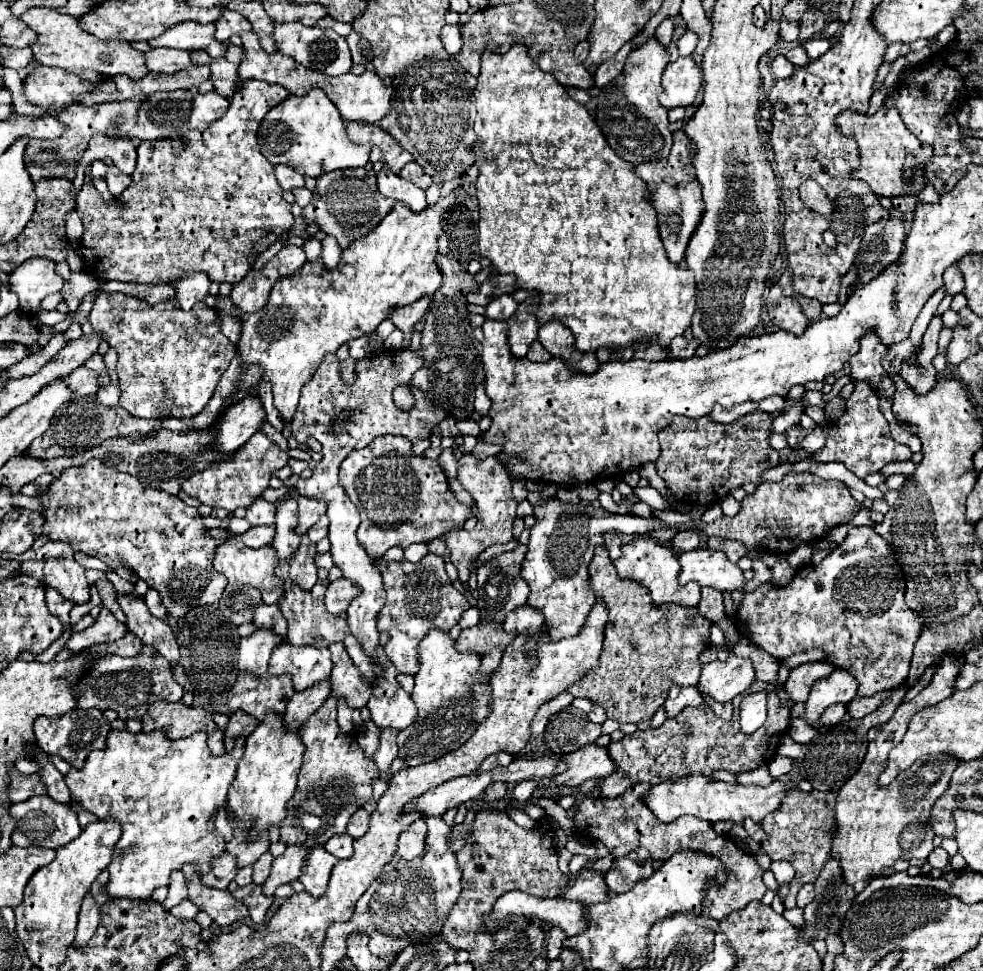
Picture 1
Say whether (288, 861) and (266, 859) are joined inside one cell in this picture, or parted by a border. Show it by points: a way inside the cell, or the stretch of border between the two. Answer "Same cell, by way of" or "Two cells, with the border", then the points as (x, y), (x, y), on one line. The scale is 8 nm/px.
Two cells, with the border (262, 885), (268, 880), (275, 859)

